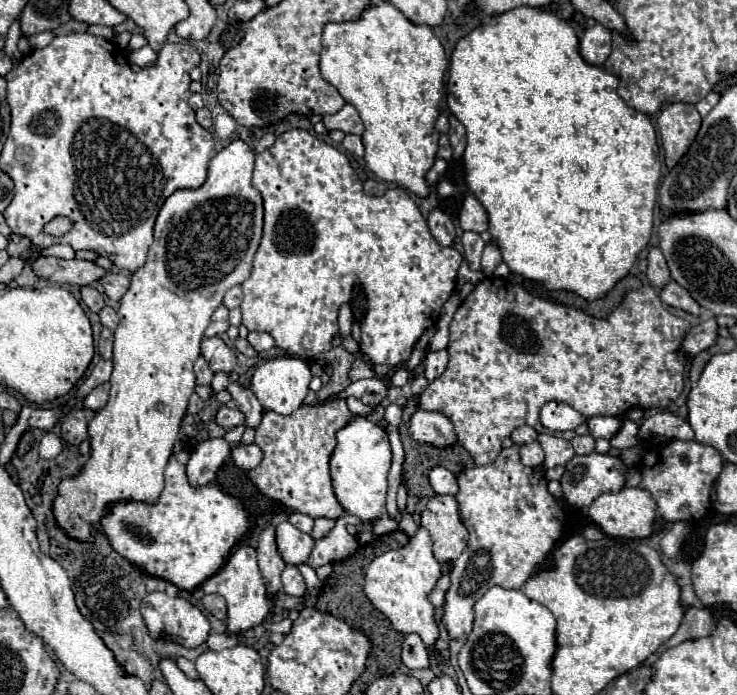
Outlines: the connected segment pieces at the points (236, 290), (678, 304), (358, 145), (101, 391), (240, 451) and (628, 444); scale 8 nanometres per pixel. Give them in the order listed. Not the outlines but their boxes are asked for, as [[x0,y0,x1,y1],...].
[[222,286,242,310],[660,280,700,316],[342,134,364,156],[84,384,110,410],[232,444,264,470],[610,420,642,450]]

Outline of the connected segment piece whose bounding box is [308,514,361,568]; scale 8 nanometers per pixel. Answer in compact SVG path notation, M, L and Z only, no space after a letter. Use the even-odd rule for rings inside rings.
M348 514L338 518L336 526L324 538L314 540L314 548L310 552L308 564L312 568L318 568L318 566L324 566L324 564L334 564L334 562L346 560L358 548L358 544L354 544L356 538L352 534L348 534L344 524L360 522L361 520L358 517Z

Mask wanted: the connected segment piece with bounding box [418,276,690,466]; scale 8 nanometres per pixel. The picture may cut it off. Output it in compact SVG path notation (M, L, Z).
M490 276L478 282L456 310L450 322L450 342L446 348L450 356L448 366L444 374L422 392L418 406L448 416L464 450L478 466L486 466L496 460L502 450L502 440L516 428L528 424L540 434L550 432L538 418L540 408L550 400L564 402L586 418L622 416L630 408L668 408L682 392L682 374L686 366L682 340L688 330L690 326L686 320L664 310L652 286L628 292L624 302L606 320L598 320L582 310L548 302L526 292L518 284Z

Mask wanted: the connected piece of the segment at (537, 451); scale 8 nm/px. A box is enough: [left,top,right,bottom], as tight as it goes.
[520,440,544,468]

